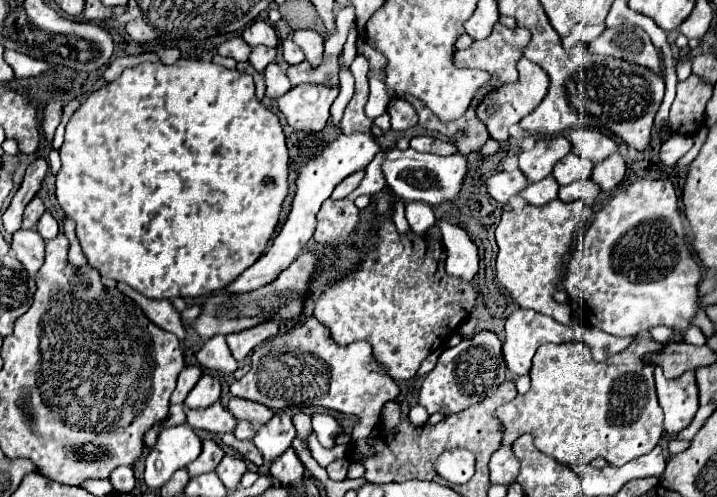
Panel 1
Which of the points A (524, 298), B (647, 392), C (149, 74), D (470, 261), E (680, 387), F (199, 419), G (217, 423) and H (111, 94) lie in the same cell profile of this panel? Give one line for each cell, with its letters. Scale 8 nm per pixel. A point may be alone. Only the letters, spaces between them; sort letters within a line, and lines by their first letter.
A
B
C H
D
E
F G

